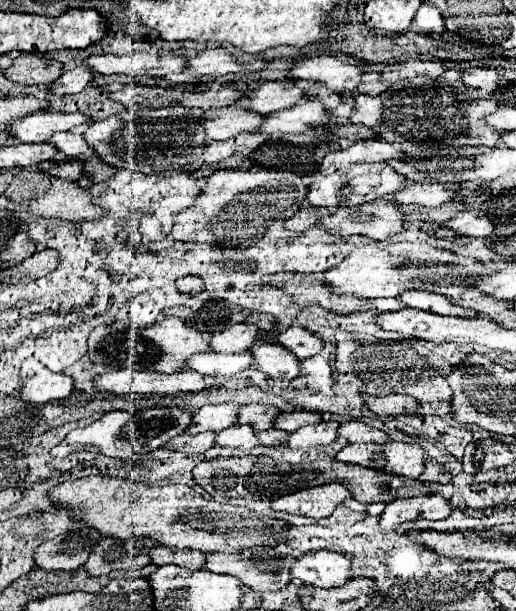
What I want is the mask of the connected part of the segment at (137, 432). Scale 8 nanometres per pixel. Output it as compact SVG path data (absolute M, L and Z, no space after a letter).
M150 407L150 409L140 409L136 413L110 411L92 425L70 431L66 439L52 449L52 455L66 457L74 451L94 451L108 457L126 459L130 455L130 449L136 453L150 453L154 449L166 447L166 443L172 437L184 433L190 423L192 423L192 411L188 411L186 407Z

